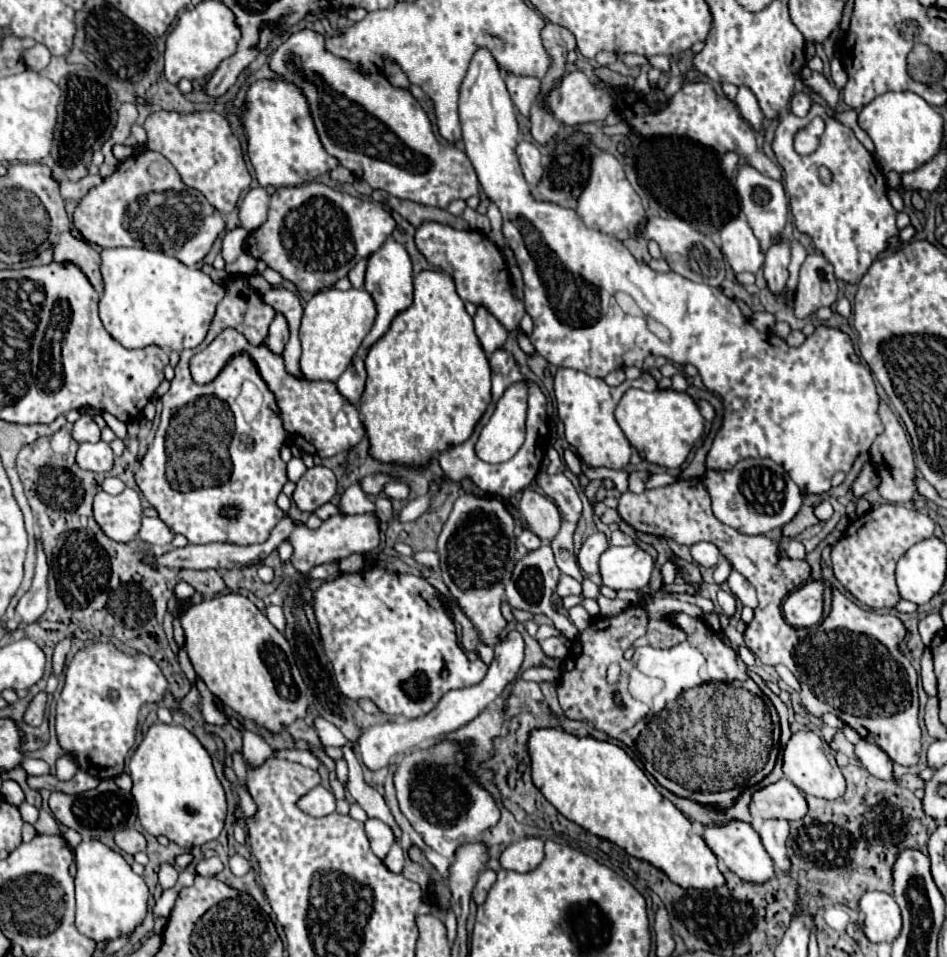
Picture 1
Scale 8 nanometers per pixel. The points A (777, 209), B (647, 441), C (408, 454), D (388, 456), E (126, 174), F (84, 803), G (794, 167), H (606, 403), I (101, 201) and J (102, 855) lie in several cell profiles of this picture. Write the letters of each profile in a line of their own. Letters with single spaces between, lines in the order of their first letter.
A
B
C D
E I
F
G
H
J

